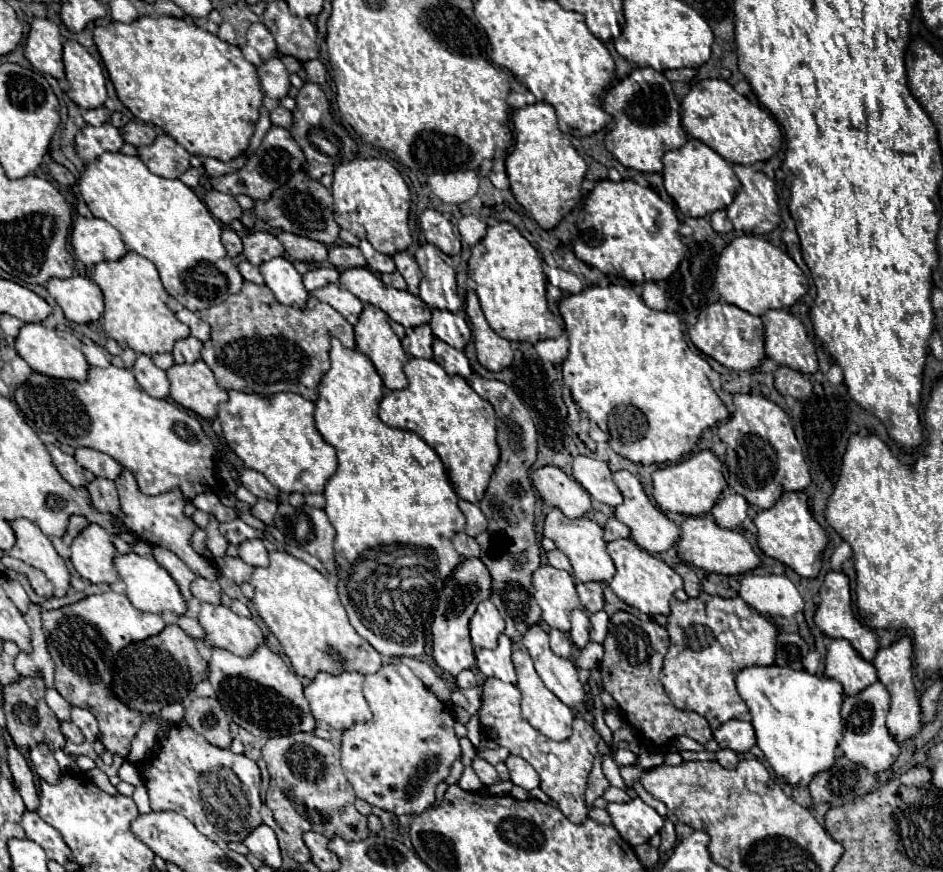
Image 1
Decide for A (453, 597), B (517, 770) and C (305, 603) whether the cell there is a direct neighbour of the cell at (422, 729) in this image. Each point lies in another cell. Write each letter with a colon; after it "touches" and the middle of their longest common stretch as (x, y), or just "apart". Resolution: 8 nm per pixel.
A: apart
B: apart
C: touches (377, 670)

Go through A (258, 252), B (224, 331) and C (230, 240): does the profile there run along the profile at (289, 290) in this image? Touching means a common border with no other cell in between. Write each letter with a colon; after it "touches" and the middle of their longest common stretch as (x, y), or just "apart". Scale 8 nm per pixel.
A: touches (270, 259)
B: touches (285, 304)
C: apart

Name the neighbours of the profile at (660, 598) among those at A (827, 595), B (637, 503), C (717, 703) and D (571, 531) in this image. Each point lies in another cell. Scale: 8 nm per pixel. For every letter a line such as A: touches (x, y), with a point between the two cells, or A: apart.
A: apart
B: touches (642, 547)
C: touches (669, 605)
D: touches (612, 561)

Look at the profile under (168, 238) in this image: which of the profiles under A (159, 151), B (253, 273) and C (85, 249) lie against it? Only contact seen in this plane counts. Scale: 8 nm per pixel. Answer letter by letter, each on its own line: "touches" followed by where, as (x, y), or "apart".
A: touches (155, 172)
B: touches (240, 273)
C: touches (114, 228)

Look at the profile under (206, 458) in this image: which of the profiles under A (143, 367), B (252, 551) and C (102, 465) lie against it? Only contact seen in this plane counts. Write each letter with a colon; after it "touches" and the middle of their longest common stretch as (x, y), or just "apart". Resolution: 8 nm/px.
A: touches (143, 388)
B: apart
C: touches (102, 452)

